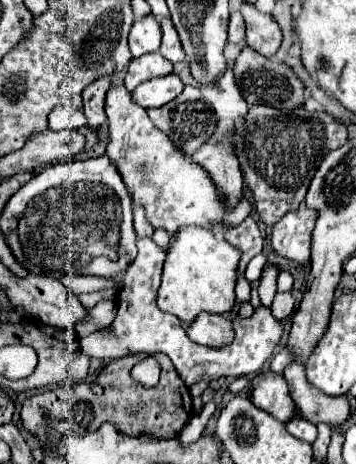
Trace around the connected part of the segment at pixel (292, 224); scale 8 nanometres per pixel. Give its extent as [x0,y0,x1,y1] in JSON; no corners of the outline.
[271,207,317,263]

